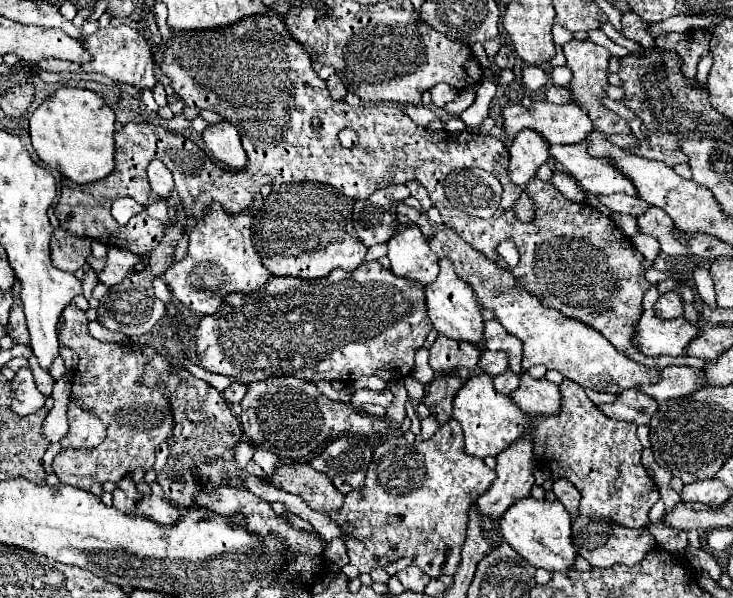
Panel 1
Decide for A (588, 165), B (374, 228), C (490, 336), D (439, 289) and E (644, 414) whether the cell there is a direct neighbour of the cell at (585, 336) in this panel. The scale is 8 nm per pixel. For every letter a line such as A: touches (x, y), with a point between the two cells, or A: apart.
A: apart
B: touches (394, 207)
C: touches (515, 337)
D: touches (462, 277)
E: touches (627, 389)

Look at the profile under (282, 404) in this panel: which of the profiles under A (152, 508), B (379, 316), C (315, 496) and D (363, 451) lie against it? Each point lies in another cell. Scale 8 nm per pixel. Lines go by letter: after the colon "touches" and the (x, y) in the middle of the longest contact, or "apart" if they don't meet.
A: apart
B: touches (280, 375)
C: touches (293, 460)
D: touches (335, 438)

